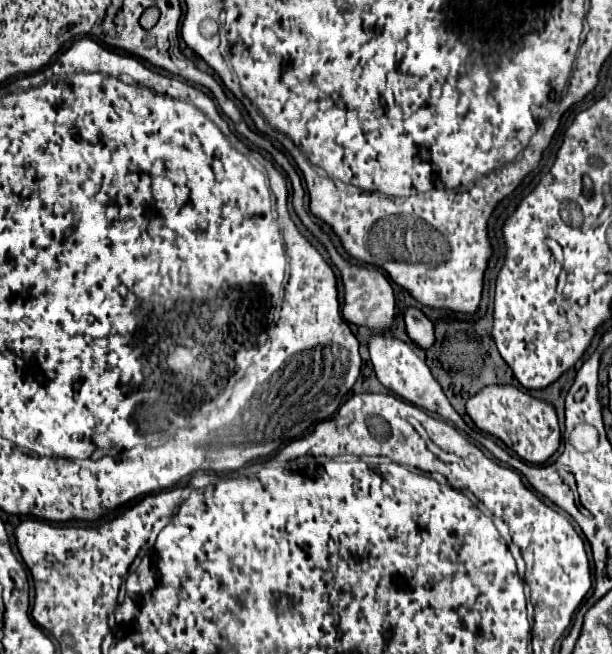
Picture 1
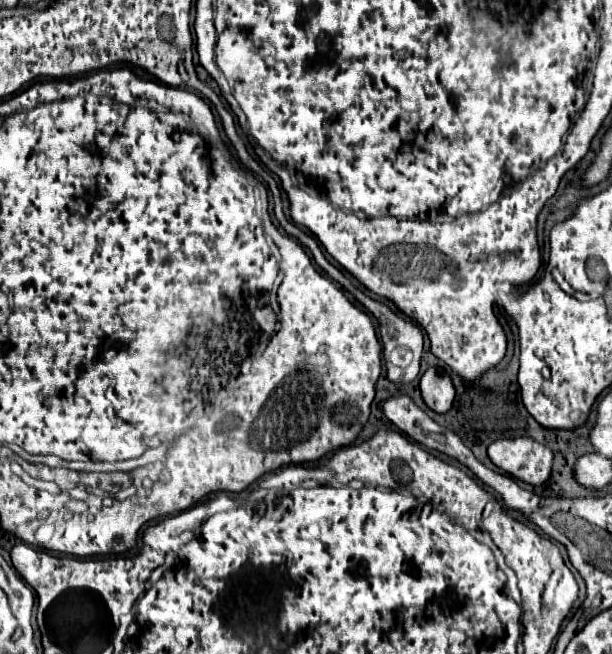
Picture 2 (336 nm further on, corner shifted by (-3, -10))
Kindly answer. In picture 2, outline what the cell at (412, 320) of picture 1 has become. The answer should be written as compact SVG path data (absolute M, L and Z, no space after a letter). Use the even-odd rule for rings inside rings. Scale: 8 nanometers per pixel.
M429 368L423 376L421 376L421 396L423 402L437 414L449 412L455 400L455 388L451 384L449 376L443 376L441 372Z

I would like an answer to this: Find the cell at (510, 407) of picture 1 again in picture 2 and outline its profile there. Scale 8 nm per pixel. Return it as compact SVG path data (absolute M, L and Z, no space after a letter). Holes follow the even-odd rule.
M503 438L493 442L487 452L497 468L531 486L543 484L551 474L551 450L533 438Z

